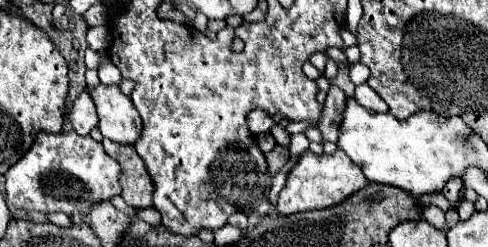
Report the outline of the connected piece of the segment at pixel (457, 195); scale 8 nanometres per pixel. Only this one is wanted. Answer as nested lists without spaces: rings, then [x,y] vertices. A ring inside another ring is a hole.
[[[449,181],[449,185],[445,185],[445,189],[443,189],[443,195],[447,197],[447,201],[453,205],[453,207],[457,207],[459,203],[461,203],[461,189],[463,189],[463,183],[461,181]]]

